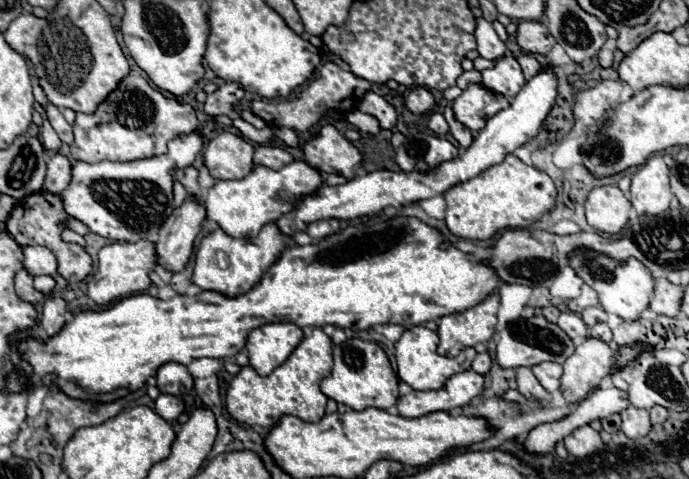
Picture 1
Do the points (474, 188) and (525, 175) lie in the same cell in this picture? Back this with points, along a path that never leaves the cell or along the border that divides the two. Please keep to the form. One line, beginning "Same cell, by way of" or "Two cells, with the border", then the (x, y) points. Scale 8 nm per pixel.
Same cell, by way of (479, 186)

